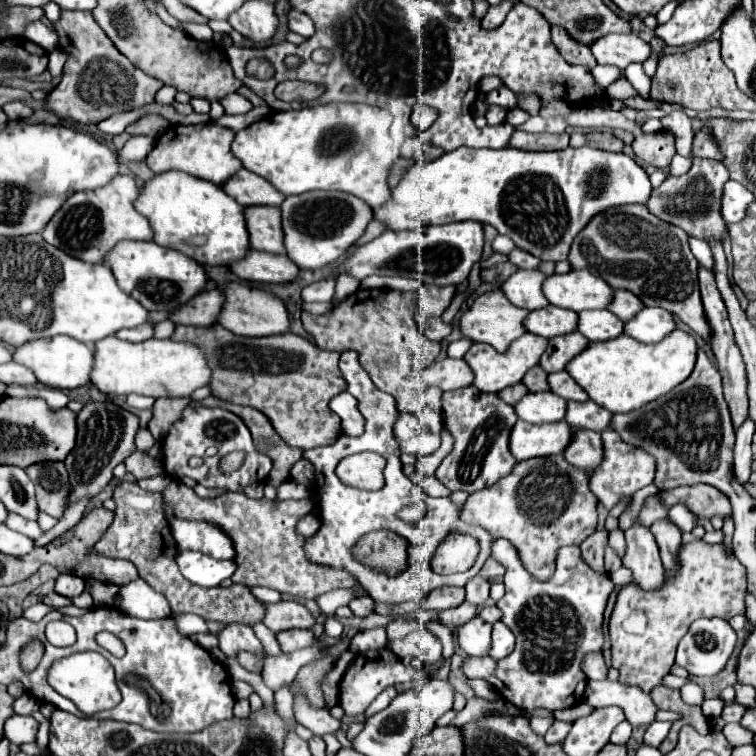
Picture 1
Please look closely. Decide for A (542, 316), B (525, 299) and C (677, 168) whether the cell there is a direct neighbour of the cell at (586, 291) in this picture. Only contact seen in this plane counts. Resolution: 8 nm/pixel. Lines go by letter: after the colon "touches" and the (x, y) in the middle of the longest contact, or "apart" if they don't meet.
A: touches (564, 308)
B: touches (544, 293)
C: apart

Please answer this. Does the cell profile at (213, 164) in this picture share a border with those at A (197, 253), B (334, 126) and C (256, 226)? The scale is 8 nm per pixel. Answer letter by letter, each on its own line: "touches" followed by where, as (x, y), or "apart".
A: touches (190, 175)
B: touches (233, 152)
C: apart

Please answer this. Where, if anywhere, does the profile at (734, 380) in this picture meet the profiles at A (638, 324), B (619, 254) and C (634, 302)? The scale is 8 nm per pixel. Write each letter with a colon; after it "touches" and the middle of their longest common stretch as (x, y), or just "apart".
A: apart
B: touches (702, 303)
C: apart

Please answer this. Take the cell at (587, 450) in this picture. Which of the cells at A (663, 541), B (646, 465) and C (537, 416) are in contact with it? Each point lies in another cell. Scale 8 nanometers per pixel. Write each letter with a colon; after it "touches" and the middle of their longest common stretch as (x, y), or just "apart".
A: apart
B: touches (604, 456)
C: apart

